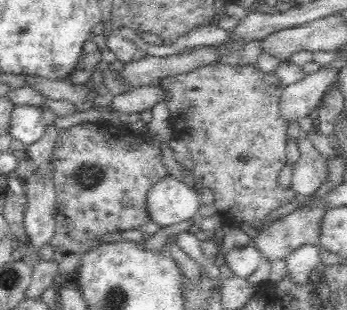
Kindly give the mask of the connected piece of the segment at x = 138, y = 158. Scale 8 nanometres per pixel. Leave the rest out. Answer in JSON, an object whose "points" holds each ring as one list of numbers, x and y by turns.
{"points":[[83,122,59,130,50,162,54,166,55,201,58,213,50,245,54,249,54,261,57,263,61,280,76,277,85,251,95,249,101,239,109,233,139,229,149,221,147,212,147,192,161,181,169,171,161,160,162,154,157,146,149,143,140,134,134,134,128,127,111,124]]}

